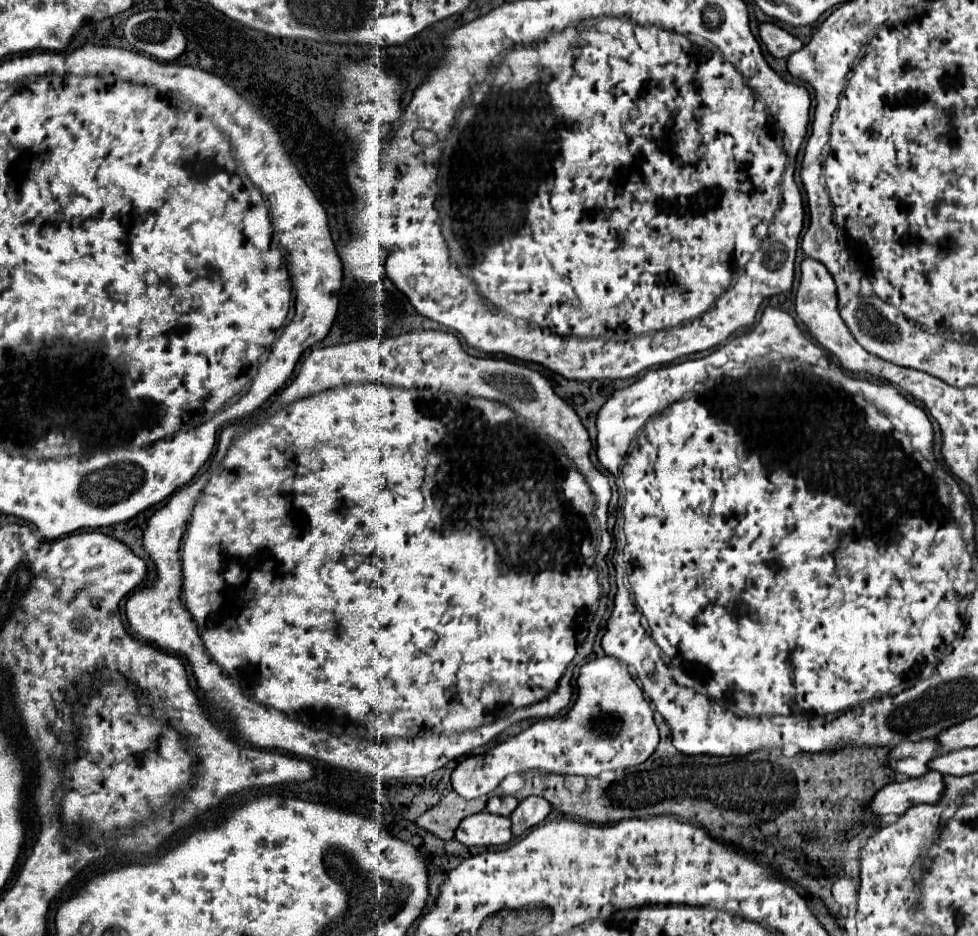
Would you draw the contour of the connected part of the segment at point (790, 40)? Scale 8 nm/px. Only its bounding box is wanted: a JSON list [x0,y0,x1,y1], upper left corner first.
[760,23,802,59]

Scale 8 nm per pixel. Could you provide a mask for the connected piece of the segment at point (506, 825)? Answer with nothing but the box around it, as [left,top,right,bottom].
[456,811,512,847]

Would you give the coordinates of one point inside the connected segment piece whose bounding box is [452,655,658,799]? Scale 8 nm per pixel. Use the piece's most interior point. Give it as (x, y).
(582, 741)

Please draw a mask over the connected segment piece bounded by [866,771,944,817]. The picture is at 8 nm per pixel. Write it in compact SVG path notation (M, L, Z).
M928 771L916 779L888 783L872 797L866 809L874 811L876 817L902 815L912 805L936 803L942 797L942 793L944 793L942 775L936 771Z

